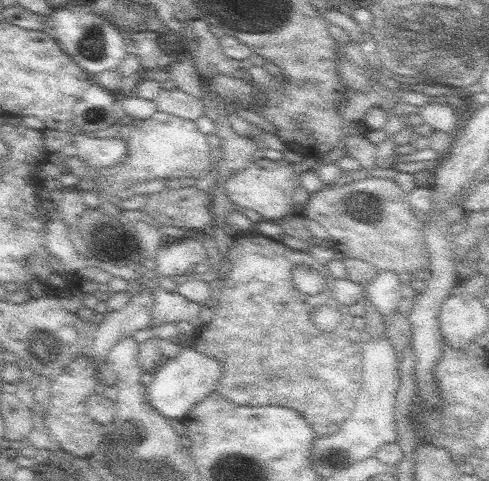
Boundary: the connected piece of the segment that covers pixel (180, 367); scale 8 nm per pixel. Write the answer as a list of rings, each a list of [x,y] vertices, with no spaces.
[[[194,343],[182,345],[180,353],[170,357],[168,361],[160,364],[153,372],[154,379],[148,385],[148,401],[154,409],[158,410],[168,419],[184,419],[200,400],[216,390],[218,380],[224,374],[224,365],[218,363],[216,357],[200,353]]]

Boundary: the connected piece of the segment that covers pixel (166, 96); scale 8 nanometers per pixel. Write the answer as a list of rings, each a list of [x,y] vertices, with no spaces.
[[[172,84],[166,85],[156,95],[157,110],[177,118],[198,121],[206,115],[204,101]]]

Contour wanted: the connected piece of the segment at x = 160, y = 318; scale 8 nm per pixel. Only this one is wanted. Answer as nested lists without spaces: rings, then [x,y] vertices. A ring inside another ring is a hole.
[[[157,286],[152,291],[154,293],[152,328],[186,320],[192,324],[193,332],[197,333],[205,325],[200,318],[200,311],[203,306],[197,302],[189,301],[178,292],[166,291],[163,286]]]

